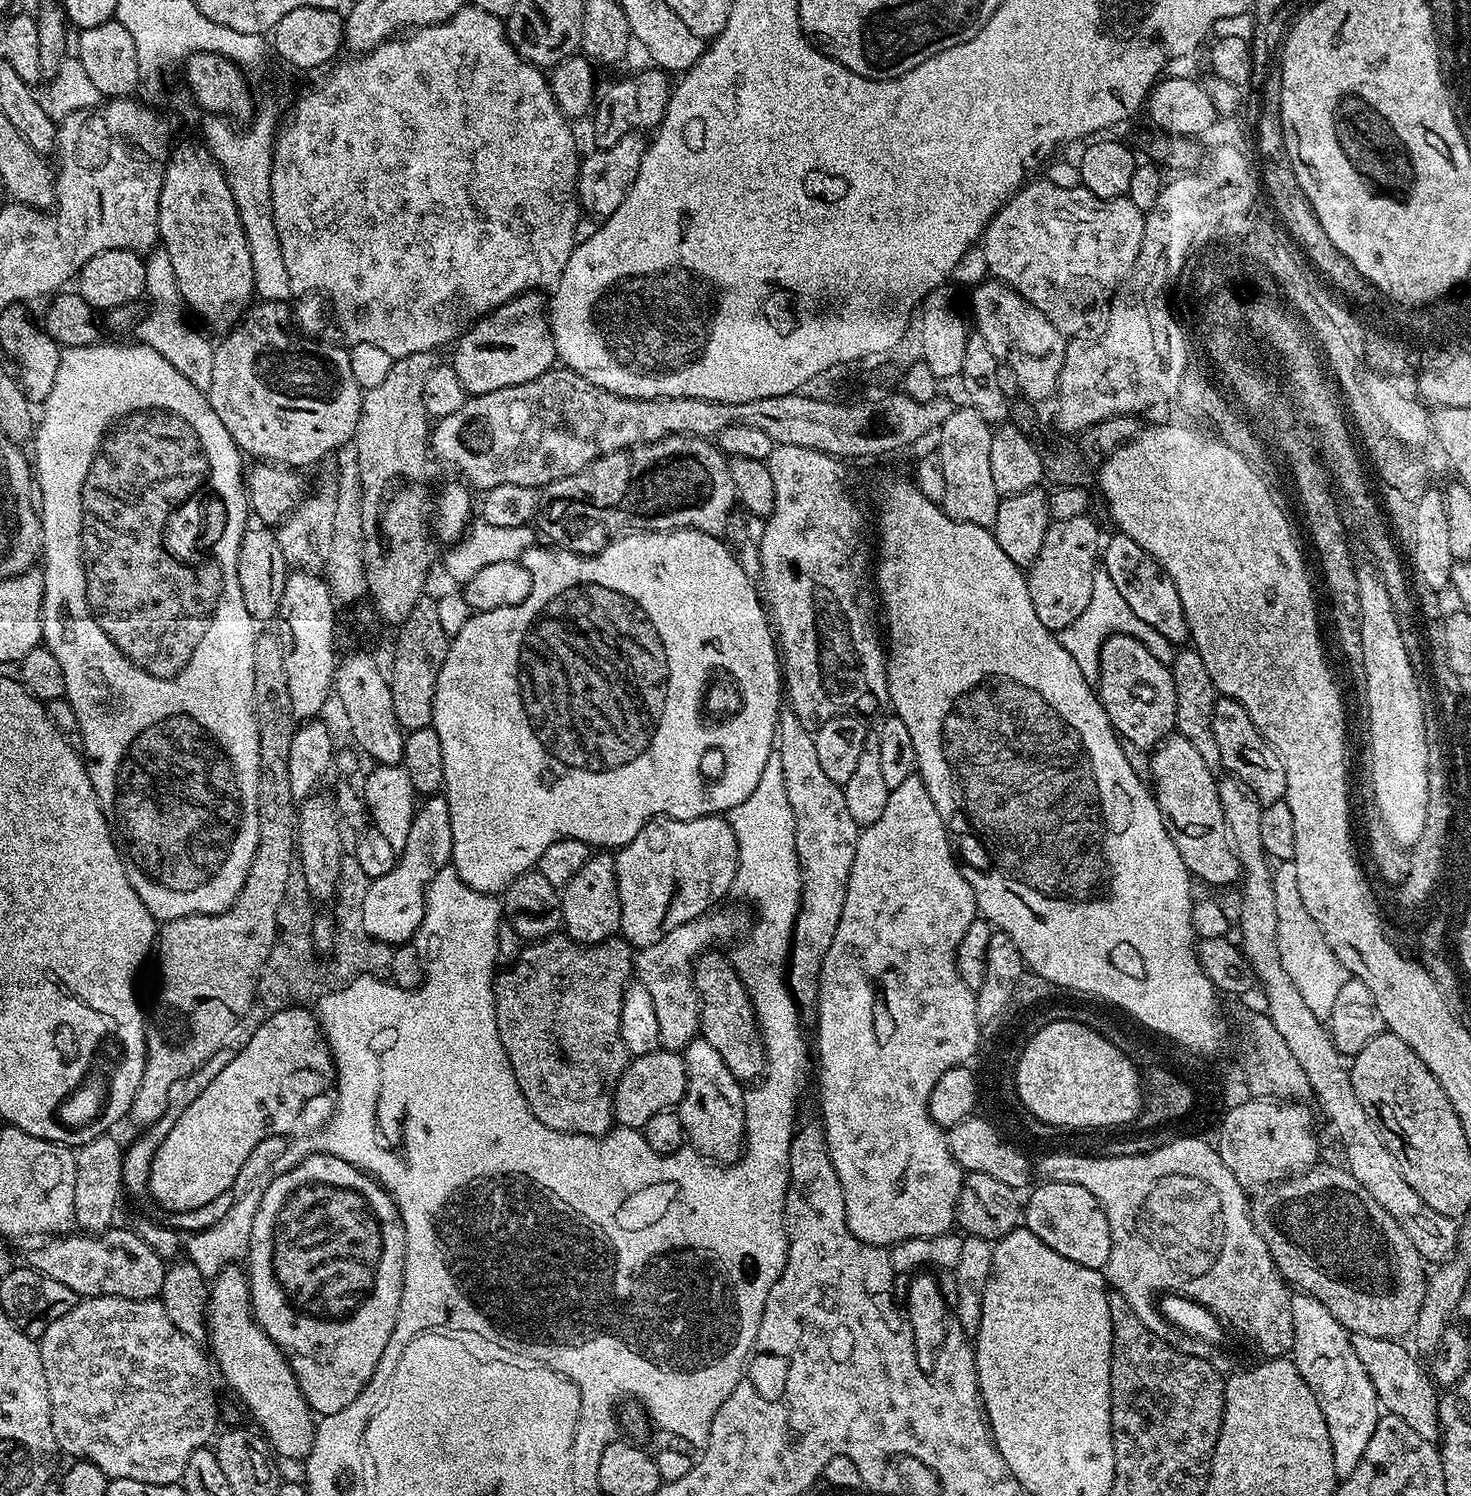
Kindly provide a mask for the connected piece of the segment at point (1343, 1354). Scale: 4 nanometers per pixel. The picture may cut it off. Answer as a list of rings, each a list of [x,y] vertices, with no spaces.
[[[1296,1290],[1291,1293],[1291,1298],[1290,1318],[1294,1322],[1294,1346],[1290,1359],[1296,1363],[1298,1374],[1302,1374],[1306,1386],[1310,1386],[1322,1410],[1322,1418],[1326,1418],[1326,1430],[1330,1430],[1330,1450],[1334,1450],[1336,1479],[1348,1480],[1350,1474],[1354,1474],[1358,1462],[1362,1462],[1362,1454],[1366,1454],[1366,1445],[1370,1443],[1374,1426],[1382,1415],[1382,1405],[1376,1396],[1370,1374],[1366,1374],[1366,1366],[1362,1366],[1358,1354],[1354,1354],[1352,1336],[1344,1329],[1342,1322],[1338,1322],[1338,1318],[1334,1318],[1334,1314],[1330,1314],[1330,1310],[1326,1310],[1326,1306],[1322,1306],[1322,1302],[1310,1294]]]

